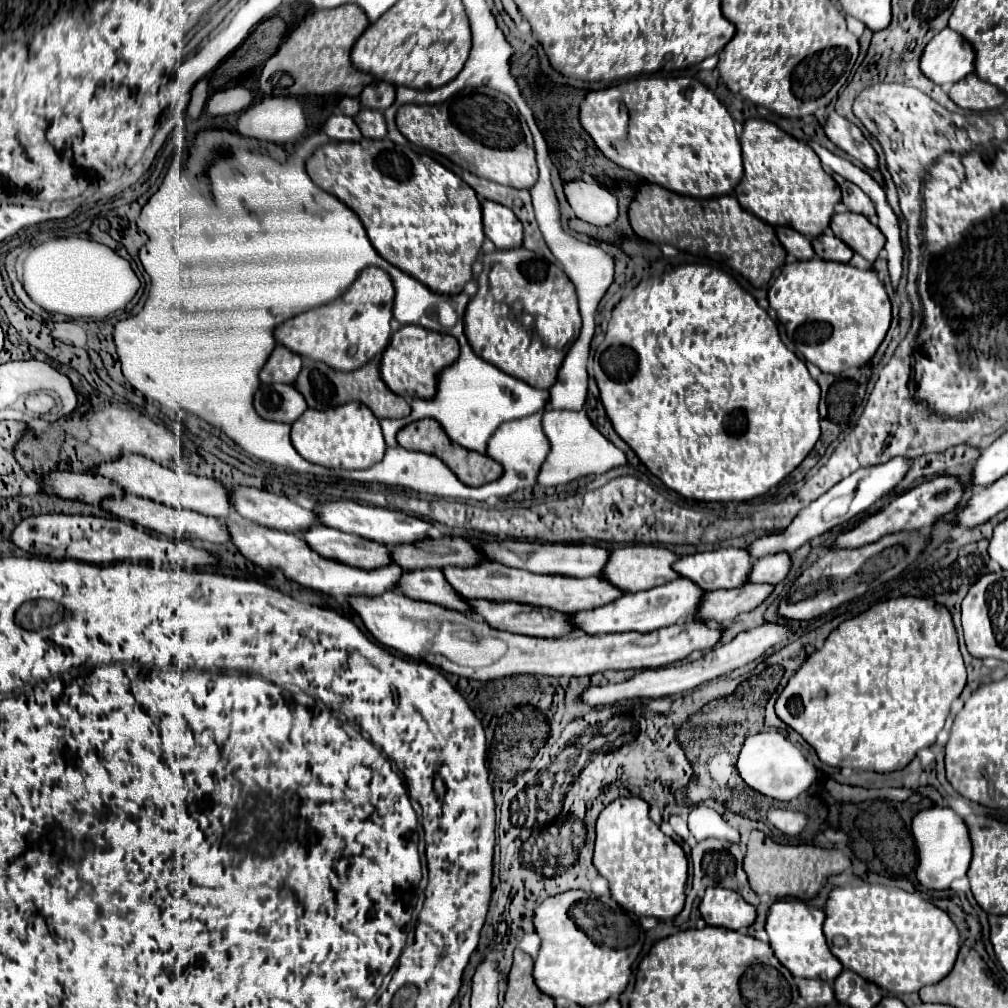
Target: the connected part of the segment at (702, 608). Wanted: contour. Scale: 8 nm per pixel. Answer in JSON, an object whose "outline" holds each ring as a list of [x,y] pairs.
{"outline":[[[743,585],[735,589],[707,591],[699,601],[695,619],[725,625],[745,611],[753,611],[773,591],[773,585]]]}

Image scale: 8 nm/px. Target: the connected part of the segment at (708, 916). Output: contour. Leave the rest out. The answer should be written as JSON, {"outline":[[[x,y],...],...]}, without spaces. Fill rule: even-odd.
{"outline":[[[711,887],[701,899],[699,911],[707,925],[725,929],[745,929],[755,923],[755,907],[749,905],[741,895],[731,889]]]}

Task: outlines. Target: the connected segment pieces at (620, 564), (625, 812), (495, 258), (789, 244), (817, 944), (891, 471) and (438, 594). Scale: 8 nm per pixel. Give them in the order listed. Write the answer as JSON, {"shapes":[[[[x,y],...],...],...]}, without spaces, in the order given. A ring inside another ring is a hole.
{"shapes":[[[[631,545],[631,547],[619,547],[609,553],[609,559],[601,571],[601,579],[607,579],[613,587],[621,587],[623,593],[637,593],[637,591],[647,591],[651,587],[669,583],[677,579],[679,575],[671,569],[671,565],[679,557],[671,553],[665,547],[655,547],[655,545]]],[[[619,797],[609,803],[601,815],[597,817],[597,839],[595,839],[595,855],[593,863],[597,871],[609,881],[611,897],[627,911],[635,913],[637,917],[649,915],[661,921],[673,919],[681,913],[685,903],[685,881],[687,881],[687,857],[683,849],[651,821],[649,807],[641,797]]],[[[527,249],[485,253],[477,293],[471,297],[463,321],[475,355],[531,387],[545,389],[555,383],[557,371],[581,329],[577,295],[569,277]]],[[[775,227],[777,237],[781,241],[781,245],[785,247],[785,251],[789,255],[793,255],[795,259],[813,259],[813,247],[809,243],[807,237],[803,237],[801,233],[797,233],[791,227]]],[[[783,899],[775,901],[769,909],[765,931],[769,935],[769,945],[775,953],[775,957],[791,971],[793,977],[805,977],[805,979],[820,979],[823,981],[833,981],[843,965],[835,955],[831,955],[825,935],[823,935],[823,921],[825,913],[821,909],[809,907],[803,901],[797,899]]],[[[895,457],[885,465],[879,467],[867,467],[867,469],[859,469],[853,475],[849,475],[847,479],[843,479],[841,483],[837,483],[833,489],[829,489],[825,495],[821,495],[817,501],[813,501],[809,507],[805,507],[803,511],[799,511],[799,515],[793,519],[793,523],[783,529],[781,533],[773,533],[773,535],[765,535],[757,541],[753,541],[747,551],[751,551],[751,559],[757,561],[765,555],[775,555],[775,553],[793,553],[795,549],[799,549],[803,543],[807,543],[813,537],[823,535],[825,531],[829,531],[835,525],[841,525],[849,519],[853,519],[855,515],[863,513],[865,509],[869,509],[875,501],[879,501],[885,493],[889,493],[909,471],[911,463],[903,457]]],[[[427,567],[427,569],[407,571],[407,575],[399,579],[397,589],[411,599],[437,603],[437,605],[443,605],[447,609],[455,609],[461,613],[469,611],[469,605],[463,601],[459,593],[455,593],[455,589],[445,581],[439,569]]]]}

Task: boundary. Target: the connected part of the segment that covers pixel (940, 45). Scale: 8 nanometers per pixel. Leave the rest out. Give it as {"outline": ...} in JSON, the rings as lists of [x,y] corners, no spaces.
{"outline":[[[947,27],[927,43],[919,59],[919,67],[935,85],[945,85],[957,83],[965,75],[973,73],[973,61],[973,47],[959,33]]]}

